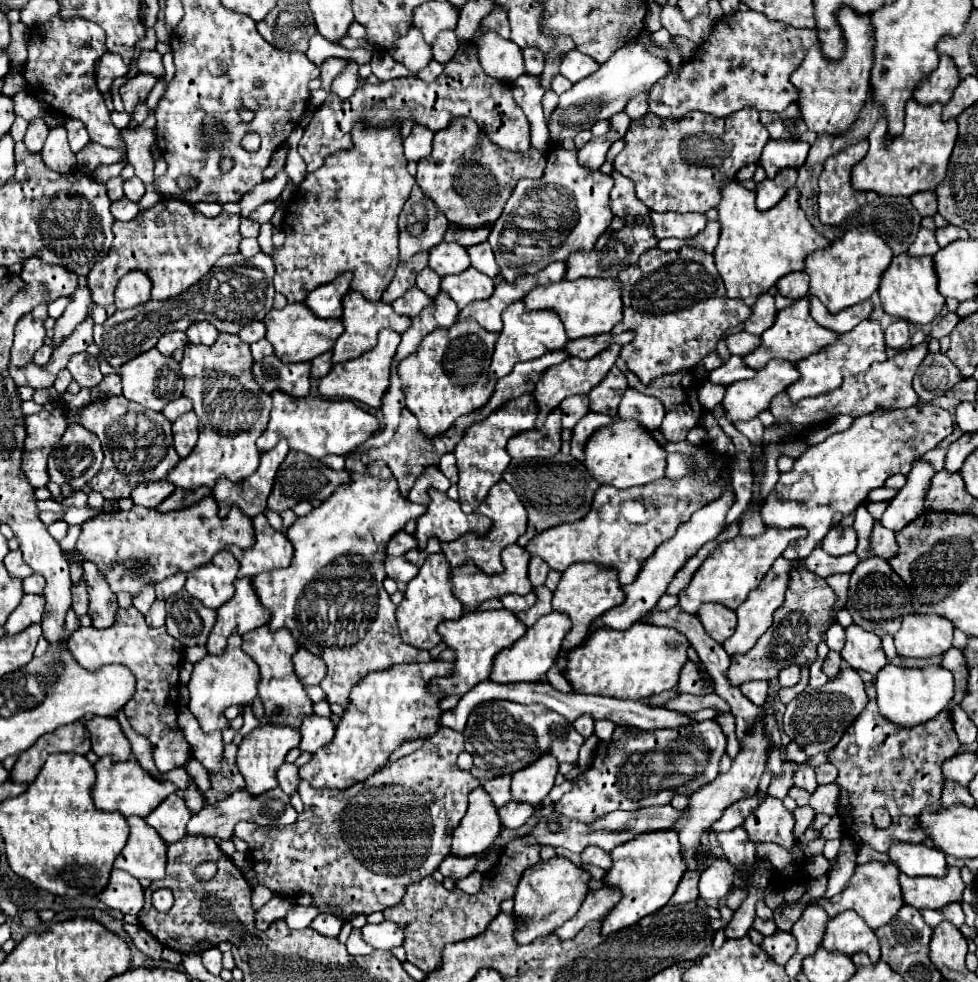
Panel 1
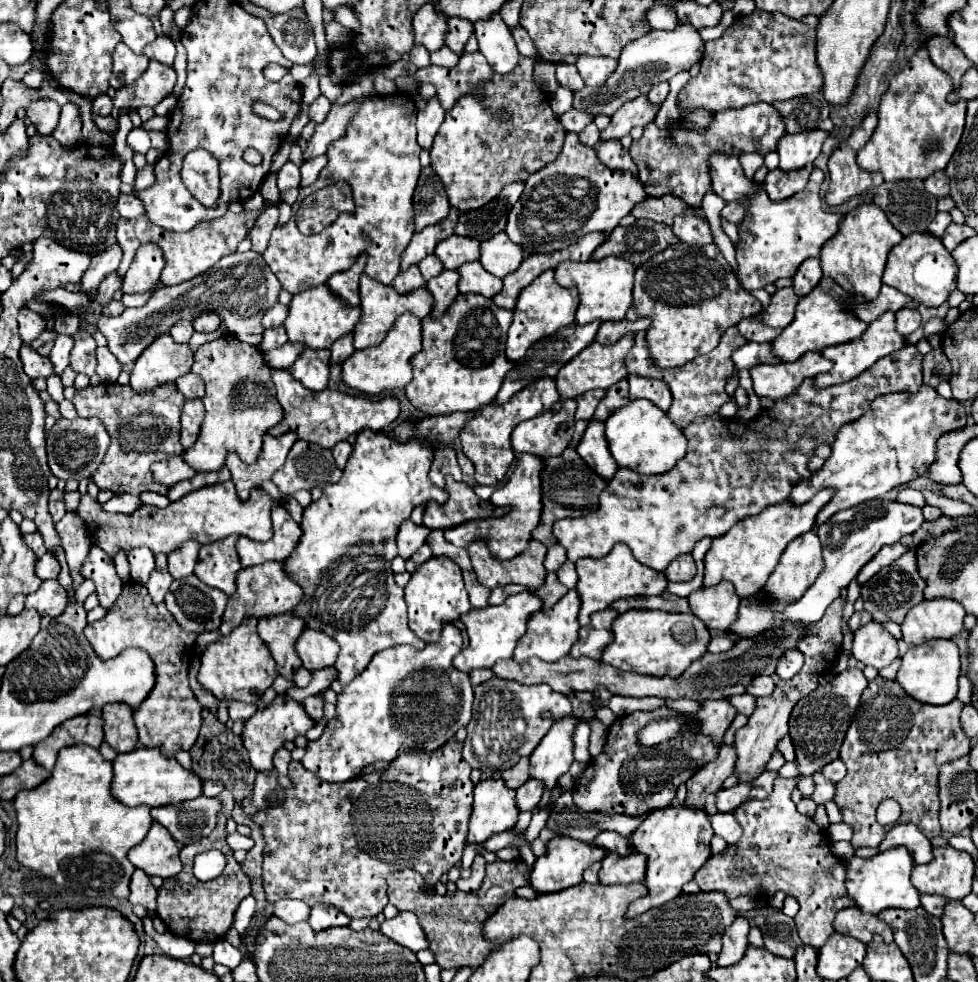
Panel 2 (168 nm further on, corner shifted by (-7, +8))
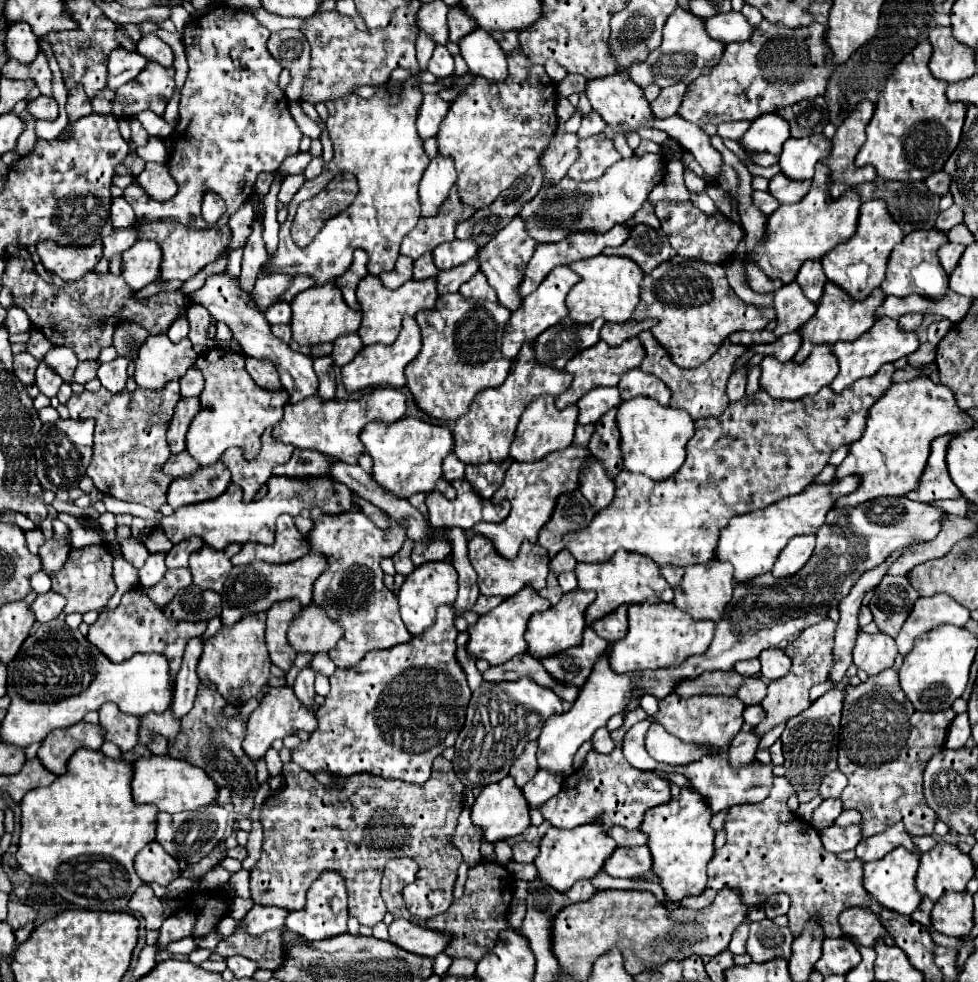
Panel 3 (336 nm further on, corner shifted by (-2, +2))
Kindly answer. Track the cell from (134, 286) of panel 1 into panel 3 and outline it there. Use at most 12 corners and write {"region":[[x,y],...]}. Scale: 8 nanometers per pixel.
{"region":[[137,241],[121,255],[125,283],[139,291],[159,277],[161,249]]}

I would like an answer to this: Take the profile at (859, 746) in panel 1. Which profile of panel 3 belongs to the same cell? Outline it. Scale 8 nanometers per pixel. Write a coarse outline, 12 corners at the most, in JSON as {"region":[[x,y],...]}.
{"region":[[893,669],[849,687],[839,769],[863,837],[933,835],[923,771],[957,713]]}

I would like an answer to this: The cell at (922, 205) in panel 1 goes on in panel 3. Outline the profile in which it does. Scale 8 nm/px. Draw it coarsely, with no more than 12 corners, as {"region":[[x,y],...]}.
{"region":[[937,171],[925,179],[927,189],[939,197],[949,191],[949,177]]}

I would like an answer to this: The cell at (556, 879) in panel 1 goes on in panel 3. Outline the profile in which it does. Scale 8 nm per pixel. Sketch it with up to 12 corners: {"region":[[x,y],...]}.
{"region":[[599,823],[541,839],[537,875],[565,893],[593,879],[615,841]]}

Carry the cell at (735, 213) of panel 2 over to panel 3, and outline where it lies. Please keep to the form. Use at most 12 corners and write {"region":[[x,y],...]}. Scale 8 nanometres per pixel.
{"region":[[753,191],[751,201],[765,215],[779,207],[767,191]]}

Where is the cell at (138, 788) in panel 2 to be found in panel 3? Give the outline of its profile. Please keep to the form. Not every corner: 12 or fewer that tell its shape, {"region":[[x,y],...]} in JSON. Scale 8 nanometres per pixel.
{"region":[[139,757],[137,805],[179,813],[215,803],[205,771],[179,759]]}

